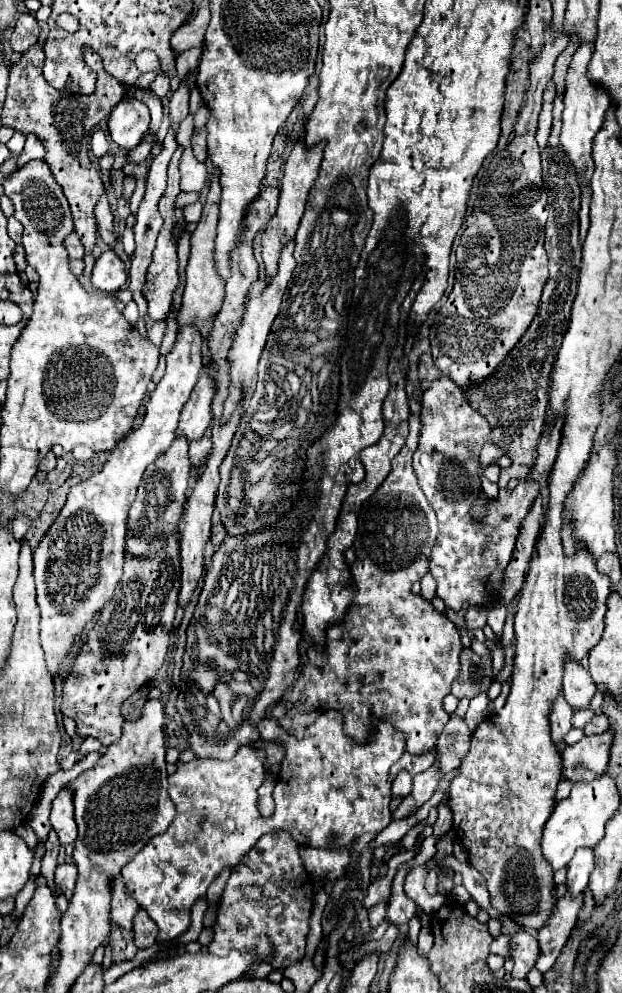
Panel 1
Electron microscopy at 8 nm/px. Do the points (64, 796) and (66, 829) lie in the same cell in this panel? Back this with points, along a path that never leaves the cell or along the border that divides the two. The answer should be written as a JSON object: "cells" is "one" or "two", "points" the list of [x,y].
{"cells":"one","points":[[65,816]]}

